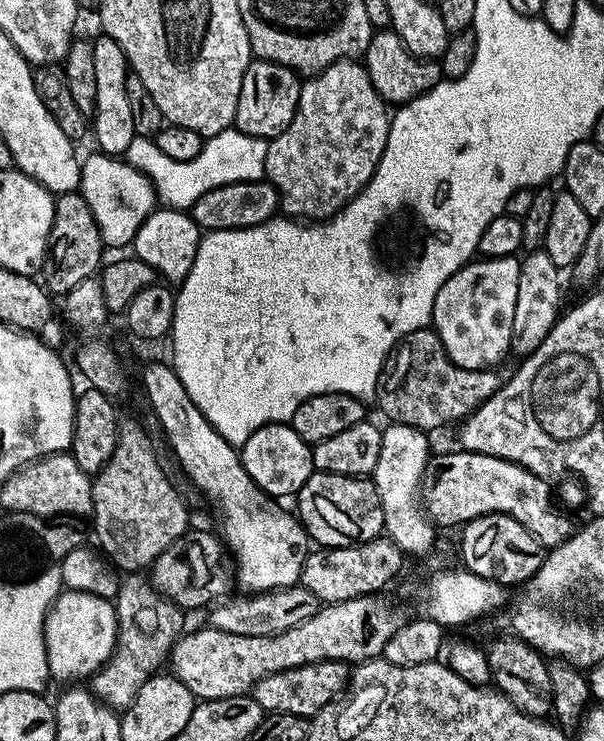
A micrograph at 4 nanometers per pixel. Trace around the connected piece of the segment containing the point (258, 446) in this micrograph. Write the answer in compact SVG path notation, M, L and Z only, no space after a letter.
M273 422L254 430L244 444L239 445L240 464L250 474L257 488L269 498L295 497L300 488L312 476L312 450L309 444L292 429L291 423Z

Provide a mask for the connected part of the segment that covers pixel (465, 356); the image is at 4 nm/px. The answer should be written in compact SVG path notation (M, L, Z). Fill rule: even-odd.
M507 256L506 258L494 258L489 260L487 258L476 258L464 265L456 273L451 276L447 282L442 286L442 290L438 290L438 298L434 298L434 310L432 311L431 327L440 336L442 346L446 350L446 354L458 366L462 366L466 370L478 370L479 372L485 370L492 370L497 367L496 363L503 358L504 355L509 355L511 349L511 327L513 325L515 302L517 301L518 291L518 274L521 261L516 256Z

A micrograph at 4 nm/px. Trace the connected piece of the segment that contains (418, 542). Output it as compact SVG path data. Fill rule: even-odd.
M393 423L386 426L382 430L382 445L372 475L379 501L382 502L384 532L405 555L424 554L431 548L436 531L435 525L427 518L419 494L421 478L432 456L430 438L416 427Z

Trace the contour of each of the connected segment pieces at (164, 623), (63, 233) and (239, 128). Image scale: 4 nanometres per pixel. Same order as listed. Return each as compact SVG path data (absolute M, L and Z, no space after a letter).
M128 574L120 581L120 589L114 598L116 606L116 648L112 651L112 657L107 660L91 677L90 691L100 703L113 710L123 710L138 698L138 690L149 680L151 676L157 675L160 668L165 667L169 659L173 645L181 636L185 635L184 628L185 609L180 608L174 602L159 592L157 588L152 587L147 579L143 580L143 575Z
M79 191L61 192L55 197L55 202L54 222L42 269L42 283L49 293L63 298L70 290L74 290L74 286L78 286L78 282L86 282L86 278L97 275L105 259L106 247L98 230L98 222L94 222L94 214L90 214L90 206Z
M253 59L242 78L242 94L238 94L235 131L247 136L271 138L282 134L294 118L300 97L301 77L292 68L278 62Z

